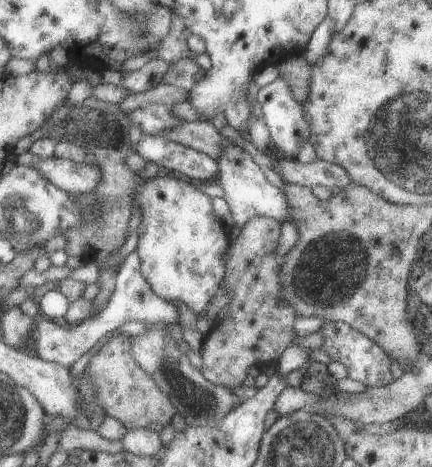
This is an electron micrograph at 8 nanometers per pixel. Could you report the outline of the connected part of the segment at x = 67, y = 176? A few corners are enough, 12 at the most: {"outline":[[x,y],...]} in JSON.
{"outline":[[30,150],[16,162],[41,172],[49,184],[71,194],[92,191],[99,162],[77,164]]}

